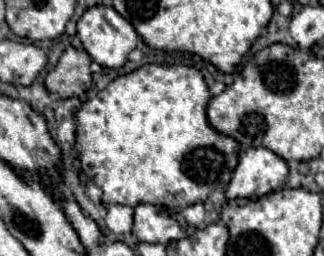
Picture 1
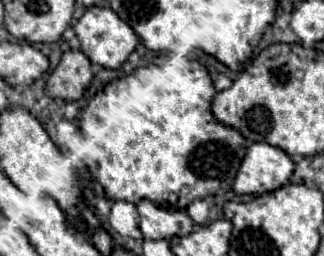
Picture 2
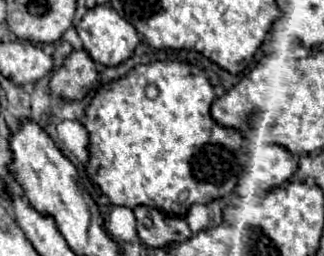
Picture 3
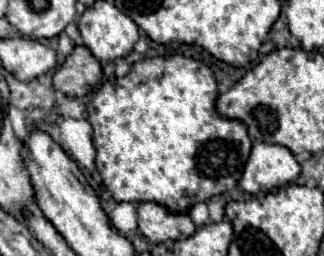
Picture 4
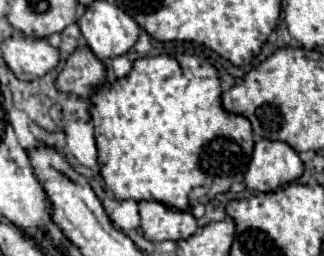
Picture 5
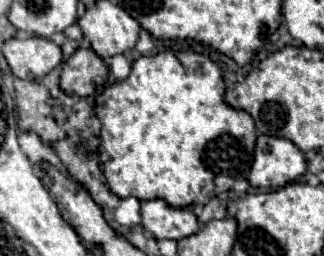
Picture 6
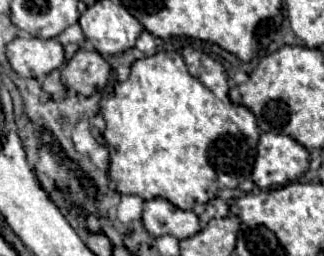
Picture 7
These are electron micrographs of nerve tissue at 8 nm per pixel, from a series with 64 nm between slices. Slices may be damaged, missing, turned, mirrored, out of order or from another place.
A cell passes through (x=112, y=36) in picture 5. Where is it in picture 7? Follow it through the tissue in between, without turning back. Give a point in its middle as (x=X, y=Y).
(x=113, y=31)

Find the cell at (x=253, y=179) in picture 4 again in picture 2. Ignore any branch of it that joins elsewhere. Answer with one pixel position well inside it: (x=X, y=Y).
(x=266, y=168)

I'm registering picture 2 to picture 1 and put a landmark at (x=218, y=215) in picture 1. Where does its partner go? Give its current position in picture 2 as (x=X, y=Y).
(x=220, y=212)

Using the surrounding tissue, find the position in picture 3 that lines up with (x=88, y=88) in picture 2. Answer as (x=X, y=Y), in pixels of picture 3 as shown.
(x=89, y=88)

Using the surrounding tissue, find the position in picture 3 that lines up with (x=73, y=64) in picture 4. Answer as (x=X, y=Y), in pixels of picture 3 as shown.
(x=72, y=67)

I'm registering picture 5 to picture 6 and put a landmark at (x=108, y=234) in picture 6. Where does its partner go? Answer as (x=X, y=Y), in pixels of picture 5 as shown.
(x=108, y=234)

